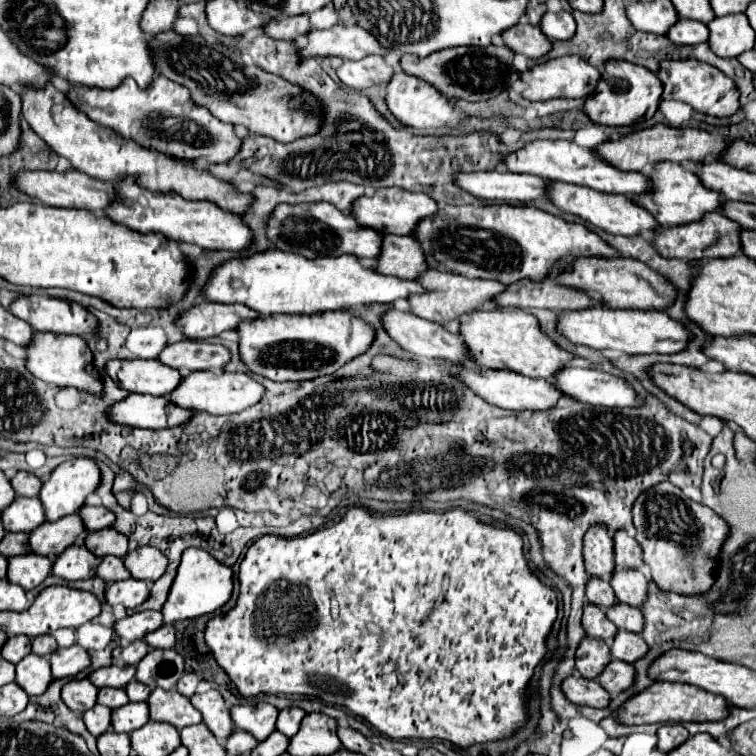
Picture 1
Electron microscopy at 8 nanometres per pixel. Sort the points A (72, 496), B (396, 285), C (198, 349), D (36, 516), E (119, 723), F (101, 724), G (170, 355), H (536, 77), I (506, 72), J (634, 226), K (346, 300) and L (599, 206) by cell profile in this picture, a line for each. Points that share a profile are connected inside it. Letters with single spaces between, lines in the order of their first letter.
A
B K
C G
D
E
F
H
I
J L

